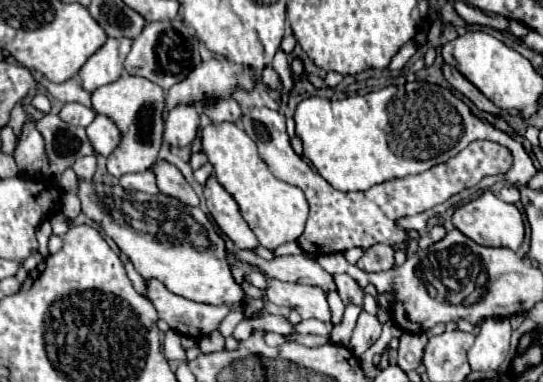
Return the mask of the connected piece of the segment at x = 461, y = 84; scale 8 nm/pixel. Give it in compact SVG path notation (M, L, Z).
M443 66L443 74L445 74L445 78L447 78L447 82L457 90L457 92L461 92L463 96L467 96L481 112L487 112L487 114L491 114L491 116L501 116L503 114L503 110L499 110L491 100L487 100L463 74L459 74L453 66Z

